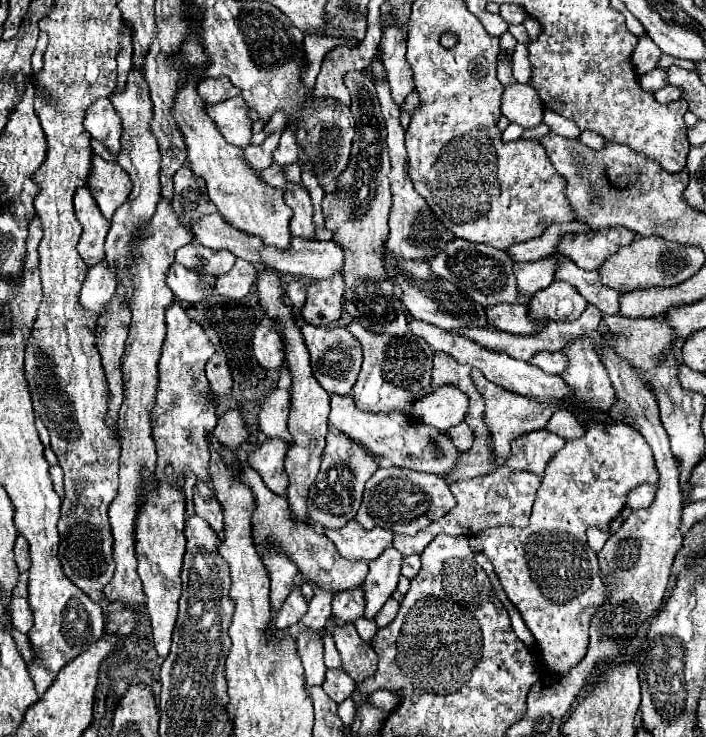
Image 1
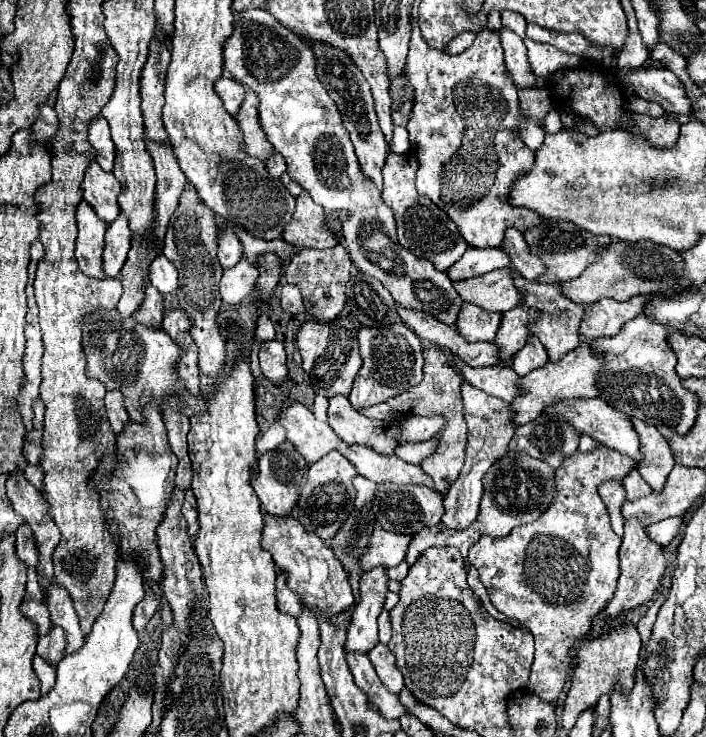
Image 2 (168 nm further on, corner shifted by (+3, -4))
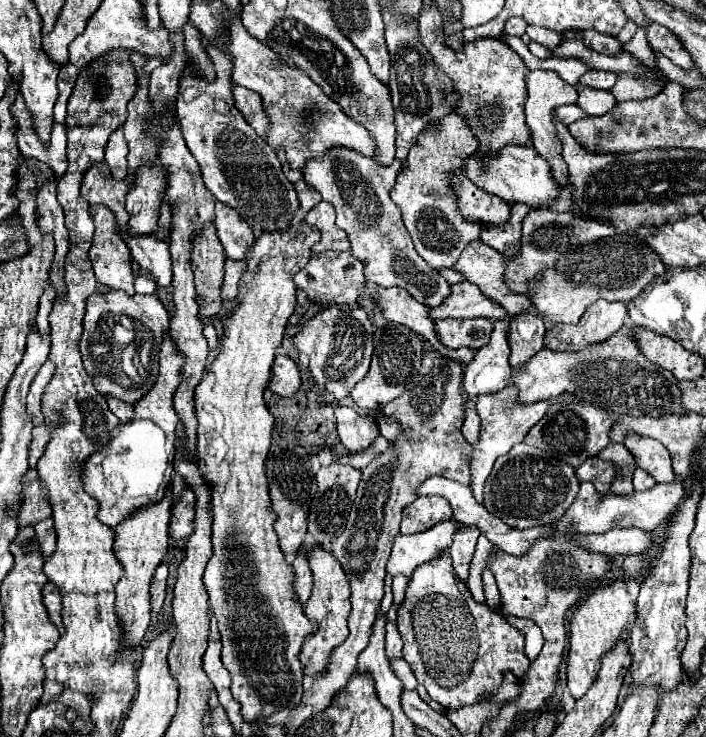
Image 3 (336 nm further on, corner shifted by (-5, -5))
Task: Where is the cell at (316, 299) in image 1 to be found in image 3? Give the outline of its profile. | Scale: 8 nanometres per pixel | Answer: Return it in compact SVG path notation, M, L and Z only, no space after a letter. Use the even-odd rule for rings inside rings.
M322 251L322 253L314 253L308 261L308 265L296 273L294 283L298 289L302 289L310 301L322 305L322 307L330 307L330 305L338 305L338 307L346 307L346 305L354 305L356 299L364 293L364 275L362 275L362 263L358 259L354 259L354 255L350 251Z

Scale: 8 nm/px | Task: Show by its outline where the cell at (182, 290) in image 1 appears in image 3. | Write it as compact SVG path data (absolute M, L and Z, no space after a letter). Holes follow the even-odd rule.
M120 229L120 233L132 253L132 259L138 261L140 267L152 271L152 275L160 287L170 287L172 285L172 263L170 263L168 243L158 241L152 235L130 237L128 231L122 231L122 229Z

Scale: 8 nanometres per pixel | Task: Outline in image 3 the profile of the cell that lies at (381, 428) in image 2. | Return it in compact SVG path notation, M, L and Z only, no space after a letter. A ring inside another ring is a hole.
M336 407L336 431L342 445L350 451L368 449L380 435L378 423L372 415L360 415L350 407Z

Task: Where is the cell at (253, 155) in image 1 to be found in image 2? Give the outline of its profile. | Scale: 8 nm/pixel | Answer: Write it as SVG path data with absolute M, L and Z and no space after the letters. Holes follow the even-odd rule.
M274 152L274 154L266 160L266 168L268 168L270 176L280 178L280 176L286 172L286 162L284 162L282 156L278 156L278 152Z

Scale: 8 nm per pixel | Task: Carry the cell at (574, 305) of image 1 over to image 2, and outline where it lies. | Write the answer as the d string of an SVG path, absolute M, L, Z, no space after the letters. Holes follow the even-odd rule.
M516 306L514 310L502 314L502 326L498 328L498 334L494 338L494 344L498 346L498 356L502 360L512 358L524 346L526 338L530 336L526 324L536 322L536 318L538 312L526 306Z

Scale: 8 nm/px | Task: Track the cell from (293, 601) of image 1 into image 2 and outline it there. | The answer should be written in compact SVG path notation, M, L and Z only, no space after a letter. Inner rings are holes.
M282 570L278 572L278 580L276 580L276 590L278 590L278 610L282 610L284 614L290 616L300 616L302 612L302 604L298 600L298 594L294 594L288 586L286 586L286 576L282 574Z

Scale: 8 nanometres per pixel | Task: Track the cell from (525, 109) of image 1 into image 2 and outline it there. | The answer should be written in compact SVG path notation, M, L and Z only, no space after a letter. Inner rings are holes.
M520 116L520 120L522 120L522 138L524 138L524 144L530 146L530 150L536 150L544 142L546 132L540 126L536 126L530 120L526 120L524 116Z

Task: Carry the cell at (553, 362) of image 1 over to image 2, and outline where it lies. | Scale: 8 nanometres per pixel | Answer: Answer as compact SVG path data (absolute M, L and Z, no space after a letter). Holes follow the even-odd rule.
M528 338L526 340L526 346L522 350L518 350L512 358L512 370L518 374L518 376L524 376L528 374L530 370L538 368L538 366L544 366L548 362L548 356L546 356L546 348L542 346L542 342L538 342L538 338Z

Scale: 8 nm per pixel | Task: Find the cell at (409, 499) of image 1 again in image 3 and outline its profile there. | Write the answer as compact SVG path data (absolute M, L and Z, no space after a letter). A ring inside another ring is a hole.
M440 495L418 497L414 503L404 507L400 533L420 533L446 519L452 519L452 509L446 499Z

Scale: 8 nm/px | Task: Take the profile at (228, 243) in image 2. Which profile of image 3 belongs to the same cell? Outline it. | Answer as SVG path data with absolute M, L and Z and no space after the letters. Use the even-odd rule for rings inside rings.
M216 203L214 219L216 235L230 259L244 259L246 251L254 245L252 229L238 219L238 213L224 203Z

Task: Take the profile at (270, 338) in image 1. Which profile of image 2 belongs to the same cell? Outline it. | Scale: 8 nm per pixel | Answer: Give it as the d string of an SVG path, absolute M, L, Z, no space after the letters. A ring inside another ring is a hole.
M276 340L262 342L260 348L260 370L272 384L282 384L288 378L288 364L284 346Z

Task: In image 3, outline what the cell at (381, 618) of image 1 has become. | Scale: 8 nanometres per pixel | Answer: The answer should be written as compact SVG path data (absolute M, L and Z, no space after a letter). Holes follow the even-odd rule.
M392 621L386 623L386 655L388 655L388 659L402 657L402 639Z

